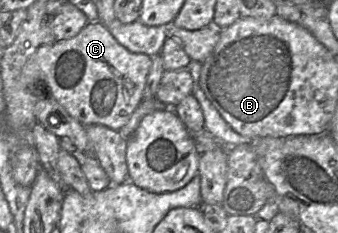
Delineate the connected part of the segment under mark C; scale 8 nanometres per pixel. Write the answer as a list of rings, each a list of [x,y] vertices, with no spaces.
[[[92,21],[70,39],[38,47],[24,65],[21,77],[29,89],[43,84],[49,94],[84,126],[99,124],[118,131],[142,101],[151,65],[152,58],[149,55],[130,52],[118,43],[106,26],[99,21]]]

